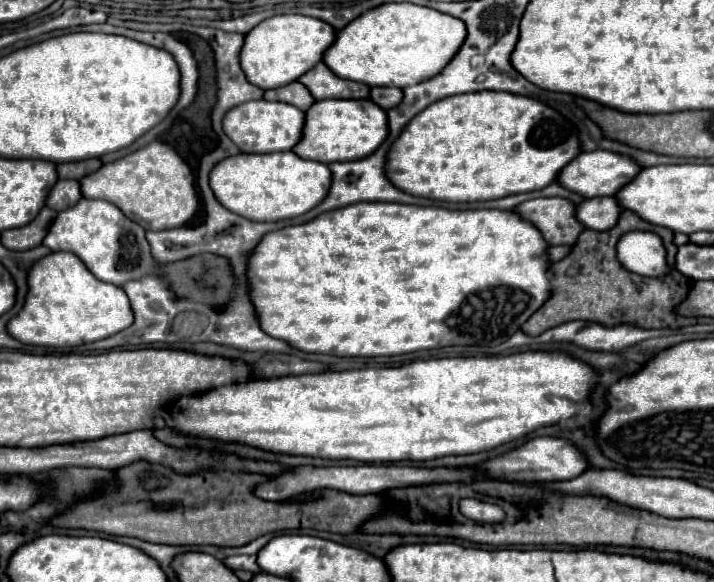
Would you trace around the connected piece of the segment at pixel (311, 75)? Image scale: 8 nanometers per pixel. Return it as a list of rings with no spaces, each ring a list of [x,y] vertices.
[[[317,63],[311,71],[307,71],[301,81],[315,99],[367,99],[369,97],[369,87],[363,83],[355,83],[349,79],[341,79],[325,63]]]

